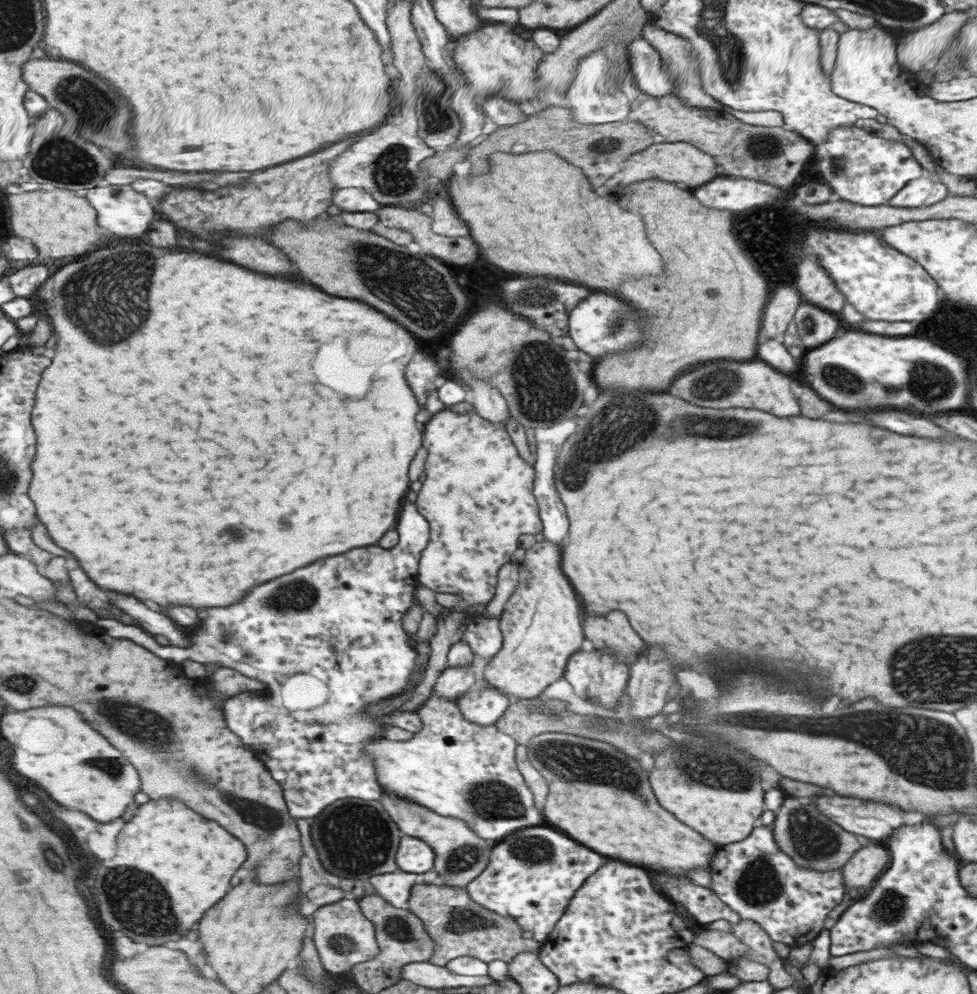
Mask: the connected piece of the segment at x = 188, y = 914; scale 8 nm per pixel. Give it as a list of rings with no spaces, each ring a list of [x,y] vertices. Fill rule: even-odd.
[[[151,800],[139,808],[139,814],[133,818],[133,822],[127,822],[117,836],[115,858],[103,862],[109,868],[109,873],[104,866],[97,869],[93,888],[99,903],[99,915],[113,930],[121,930],[135,942],[161,946],[181,940],[189,934],[189,930],[193,930],[195,924],[199,924],[209,908],[227,896],[231,880],[245,860],[245,844],[215,820],[201,820],[201,814],[187,808],[181,800]]]

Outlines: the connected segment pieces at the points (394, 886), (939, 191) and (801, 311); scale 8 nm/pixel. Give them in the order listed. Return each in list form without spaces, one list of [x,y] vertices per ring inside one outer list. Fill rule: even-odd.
[[[395,870],[393,872],[371,876],[369,884],[380,897],[390,905],[401,908],[404,902],[408,902],[410,889],[418,882],[419,876]]]
[[[925,176],[910,180],[897,191],[896,196],[888,204],[897,208],[931,207],[947,196],[948,187],[943,180],[933,182]]]
[[[799,303],[792,321],[795,323],[795,331],[801,338],[804,351],[833,339],[833,334],[839,326],[839,322],[833,316],[835,314],[821,310],[815,304]]]

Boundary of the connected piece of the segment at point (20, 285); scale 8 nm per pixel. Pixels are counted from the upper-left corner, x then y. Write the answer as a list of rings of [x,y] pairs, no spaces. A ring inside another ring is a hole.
[[[46,260],[32,263],[30,266],[8,273],[7,278],[13,288],[13,293],[17,297],[32,299],[32,296],[37,295],[37,290],[43,282],[47,282],[49,278],[49,264]]]

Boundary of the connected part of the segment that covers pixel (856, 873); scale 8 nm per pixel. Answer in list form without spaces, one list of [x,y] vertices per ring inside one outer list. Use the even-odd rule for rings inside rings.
[[[863,843],[861,850],[853,854],[852,858],[849,858],[840,869],[845,884],[851,889],[864,887],[869,890],[887,862],[889,862],[889,856],[883,848]]]

